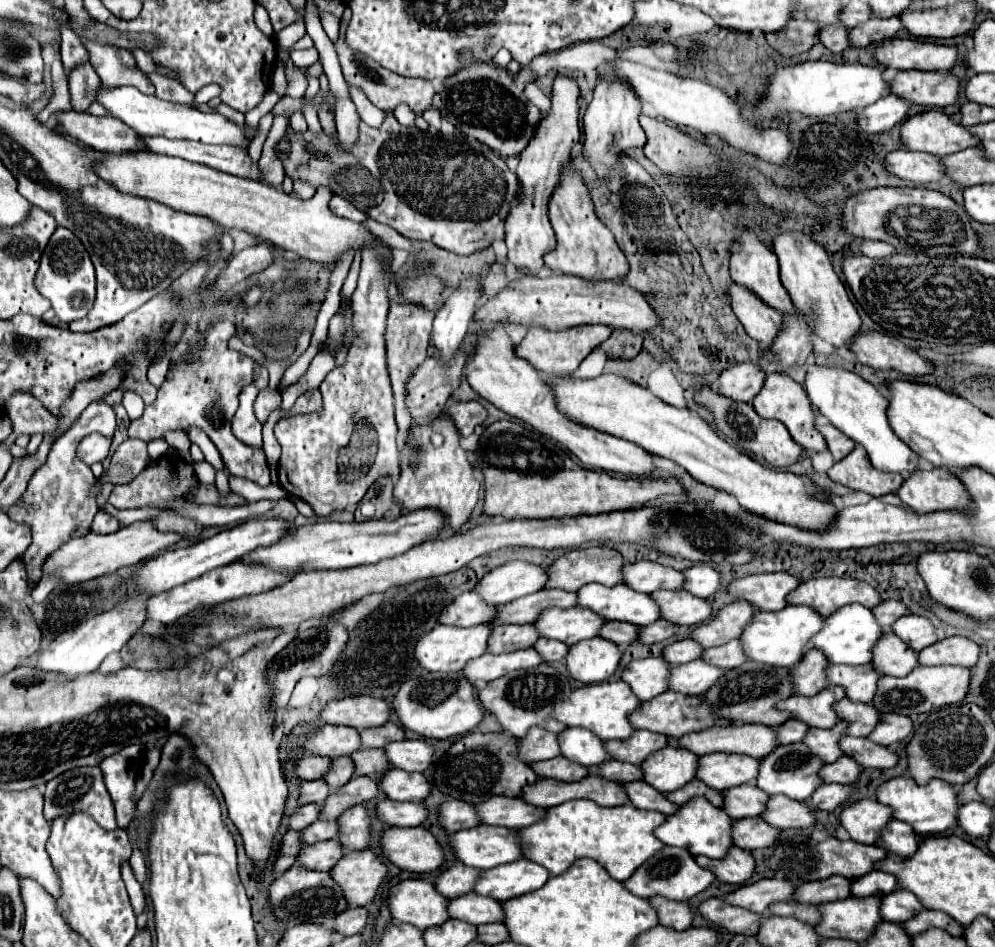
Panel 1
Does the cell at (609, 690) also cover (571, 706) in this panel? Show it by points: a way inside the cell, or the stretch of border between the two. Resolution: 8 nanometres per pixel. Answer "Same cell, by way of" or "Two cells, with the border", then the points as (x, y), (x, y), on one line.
Same cell, by way of (579, 704), (572, 710)

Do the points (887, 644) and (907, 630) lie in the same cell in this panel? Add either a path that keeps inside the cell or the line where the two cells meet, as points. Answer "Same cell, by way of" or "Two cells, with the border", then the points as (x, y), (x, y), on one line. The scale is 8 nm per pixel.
Two cells, with the border (891, 630), (906, 645), (909, 645), (909, 648), (918, 652)

